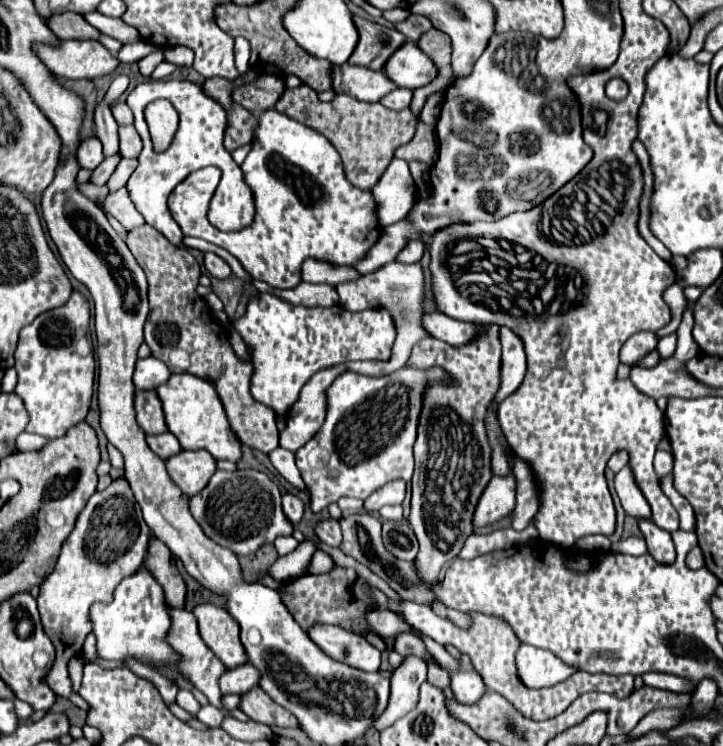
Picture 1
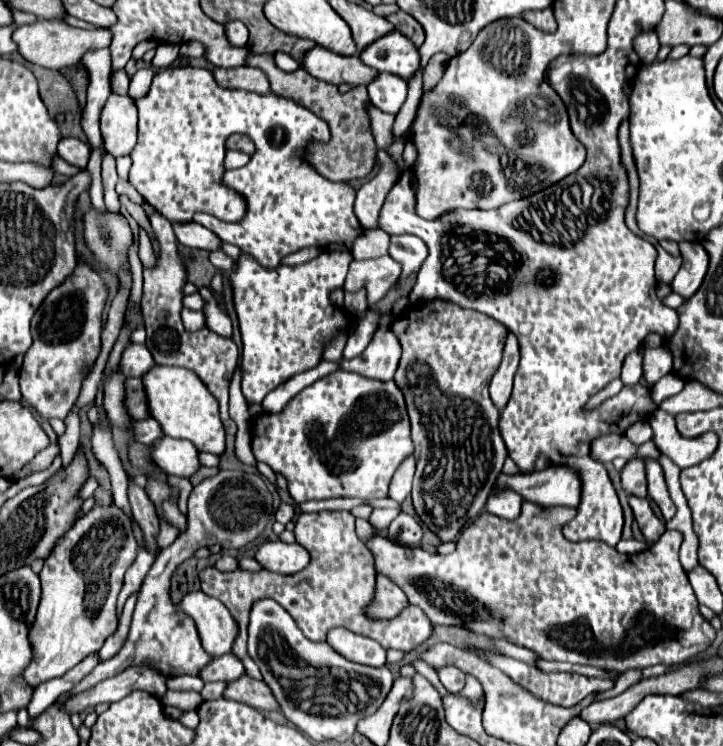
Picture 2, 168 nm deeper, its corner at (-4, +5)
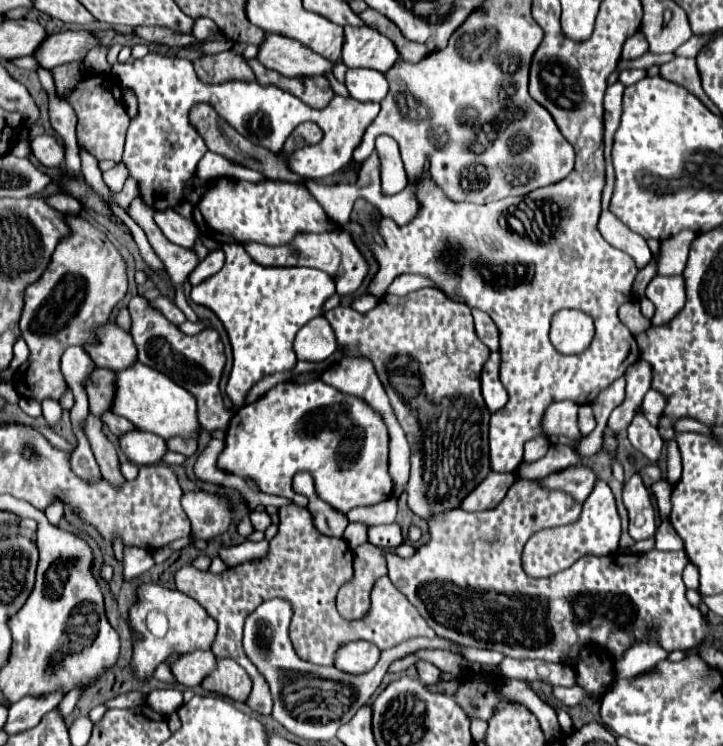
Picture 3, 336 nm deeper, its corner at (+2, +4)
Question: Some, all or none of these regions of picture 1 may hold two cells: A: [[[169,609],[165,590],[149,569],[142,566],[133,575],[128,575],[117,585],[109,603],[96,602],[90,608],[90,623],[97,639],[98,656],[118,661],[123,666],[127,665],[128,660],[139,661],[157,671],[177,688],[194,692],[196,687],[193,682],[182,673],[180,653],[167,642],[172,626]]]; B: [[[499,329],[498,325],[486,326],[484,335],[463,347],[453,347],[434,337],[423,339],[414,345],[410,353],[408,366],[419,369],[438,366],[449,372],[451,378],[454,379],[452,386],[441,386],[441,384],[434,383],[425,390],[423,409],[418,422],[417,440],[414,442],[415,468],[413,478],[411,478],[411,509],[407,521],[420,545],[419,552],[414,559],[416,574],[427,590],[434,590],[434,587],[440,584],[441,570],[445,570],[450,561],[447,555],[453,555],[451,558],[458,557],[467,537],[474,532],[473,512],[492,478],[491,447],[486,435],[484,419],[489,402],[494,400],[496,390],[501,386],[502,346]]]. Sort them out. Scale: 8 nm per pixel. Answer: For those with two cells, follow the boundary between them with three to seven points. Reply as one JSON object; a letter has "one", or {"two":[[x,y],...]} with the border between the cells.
{"A":"one","B":"one"}

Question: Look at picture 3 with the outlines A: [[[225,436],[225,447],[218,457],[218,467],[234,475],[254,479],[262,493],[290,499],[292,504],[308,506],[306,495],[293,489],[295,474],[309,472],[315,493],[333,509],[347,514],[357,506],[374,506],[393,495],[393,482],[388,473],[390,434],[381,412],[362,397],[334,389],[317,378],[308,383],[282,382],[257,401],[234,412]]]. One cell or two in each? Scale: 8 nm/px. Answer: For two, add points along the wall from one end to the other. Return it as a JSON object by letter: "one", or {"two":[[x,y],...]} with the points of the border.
{"A":"one"}

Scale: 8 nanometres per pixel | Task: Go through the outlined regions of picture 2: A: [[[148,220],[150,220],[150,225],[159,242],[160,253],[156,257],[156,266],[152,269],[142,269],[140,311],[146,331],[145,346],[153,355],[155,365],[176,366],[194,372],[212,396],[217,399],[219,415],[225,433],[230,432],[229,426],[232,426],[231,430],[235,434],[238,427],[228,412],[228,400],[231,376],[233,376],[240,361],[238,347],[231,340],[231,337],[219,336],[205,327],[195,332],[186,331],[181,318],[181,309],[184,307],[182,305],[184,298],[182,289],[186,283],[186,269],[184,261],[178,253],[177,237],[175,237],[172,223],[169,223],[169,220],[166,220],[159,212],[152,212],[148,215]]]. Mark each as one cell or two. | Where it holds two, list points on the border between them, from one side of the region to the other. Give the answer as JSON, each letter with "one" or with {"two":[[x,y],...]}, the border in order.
{"A":"one"}

